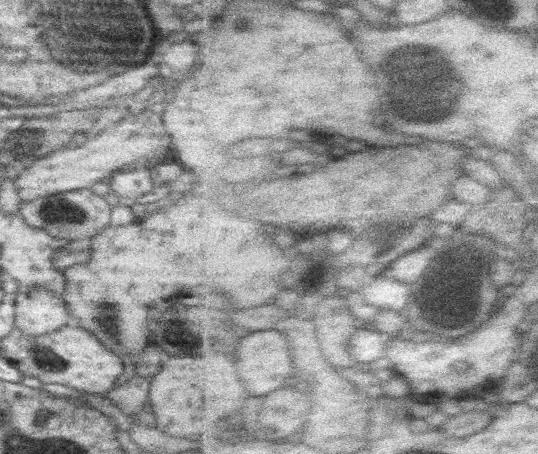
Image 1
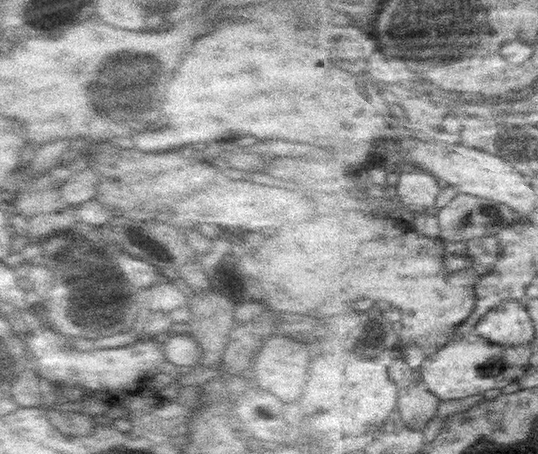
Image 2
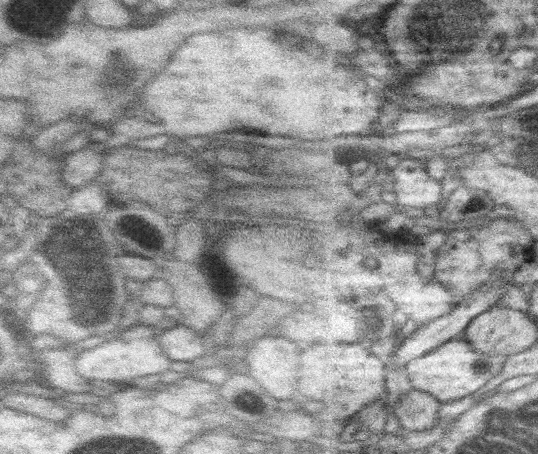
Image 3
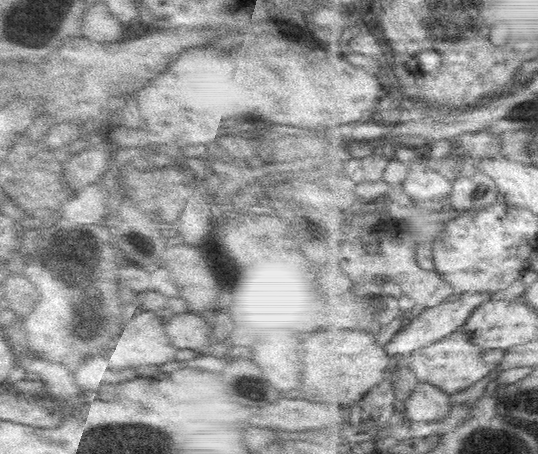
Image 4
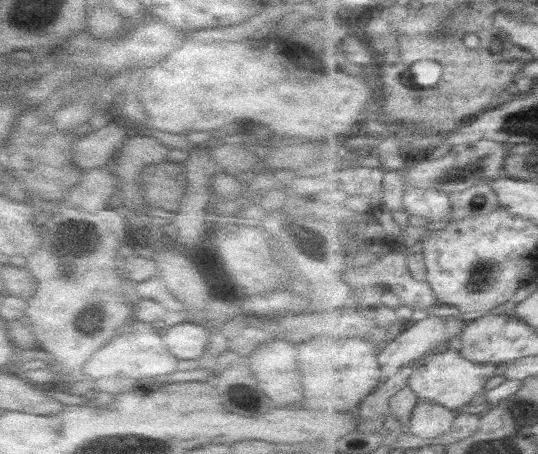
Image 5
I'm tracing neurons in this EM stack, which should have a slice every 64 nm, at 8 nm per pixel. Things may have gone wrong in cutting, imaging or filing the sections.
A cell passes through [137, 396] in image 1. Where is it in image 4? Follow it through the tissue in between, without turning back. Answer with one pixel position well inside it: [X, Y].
[428, 403]

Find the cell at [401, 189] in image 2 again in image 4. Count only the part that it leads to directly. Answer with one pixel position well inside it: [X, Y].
[425, 184]

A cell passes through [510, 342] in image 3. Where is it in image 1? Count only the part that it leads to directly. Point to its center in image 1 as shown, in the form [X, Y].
[39, 312]

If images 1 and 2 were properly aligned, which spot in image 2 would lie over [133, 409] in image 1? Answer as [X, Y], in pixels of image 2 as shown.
[412, 413]

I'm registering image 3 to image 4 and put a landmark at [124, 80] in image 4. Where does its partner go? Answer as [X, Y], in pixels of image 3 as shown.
[128, 69]

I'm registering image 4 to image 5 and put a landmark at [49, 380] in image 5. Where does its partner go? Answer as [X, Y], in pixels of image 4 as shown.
[45, 391]

